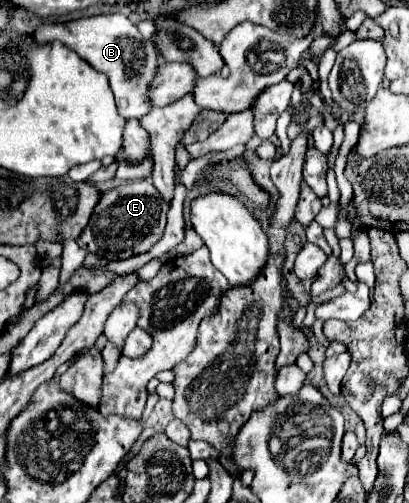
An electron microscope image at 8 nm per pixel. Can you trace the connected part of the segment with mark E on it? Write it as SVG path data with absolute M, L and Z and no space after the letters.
M134 181L112 187L100 193L100 201L92 211L90 223L82 231L82 237L76 239L76 243L90 253L100 251L108 259L128 259L132 255L146 253L162 239L168 209L168 199L158 193L150 181Z

